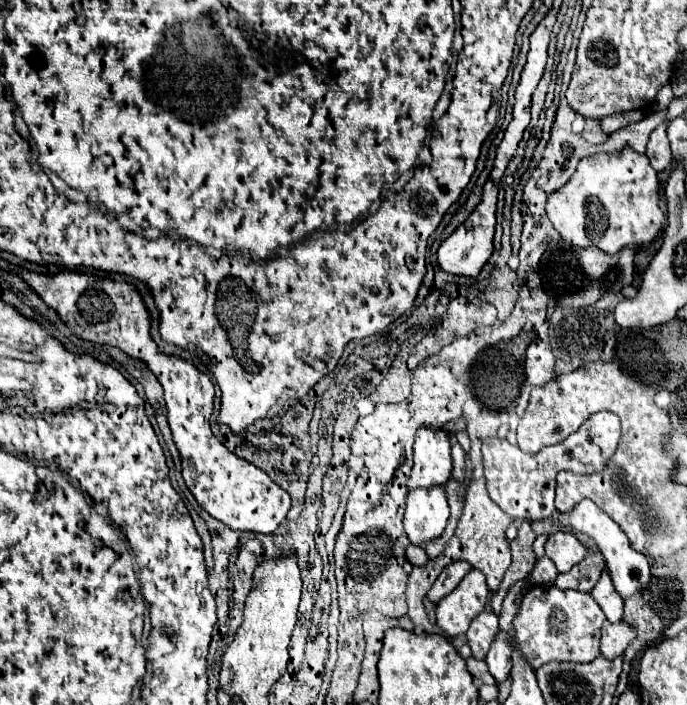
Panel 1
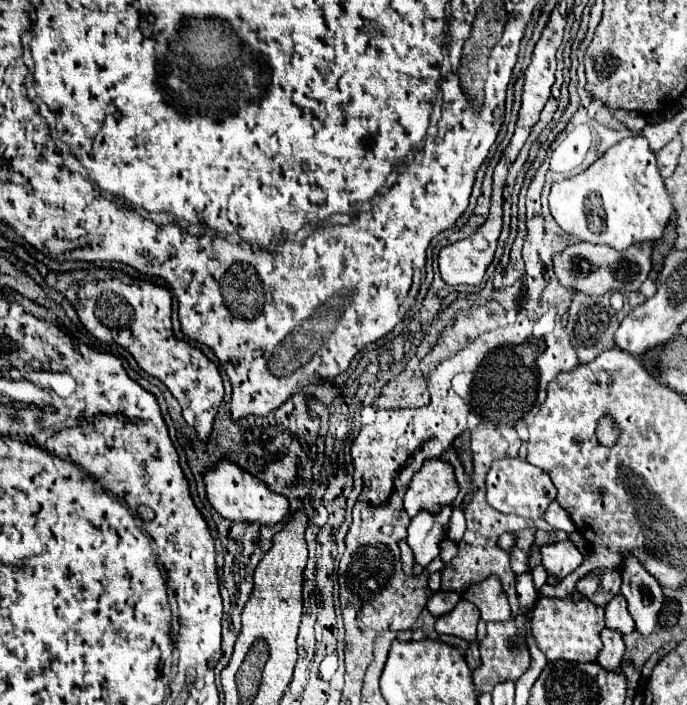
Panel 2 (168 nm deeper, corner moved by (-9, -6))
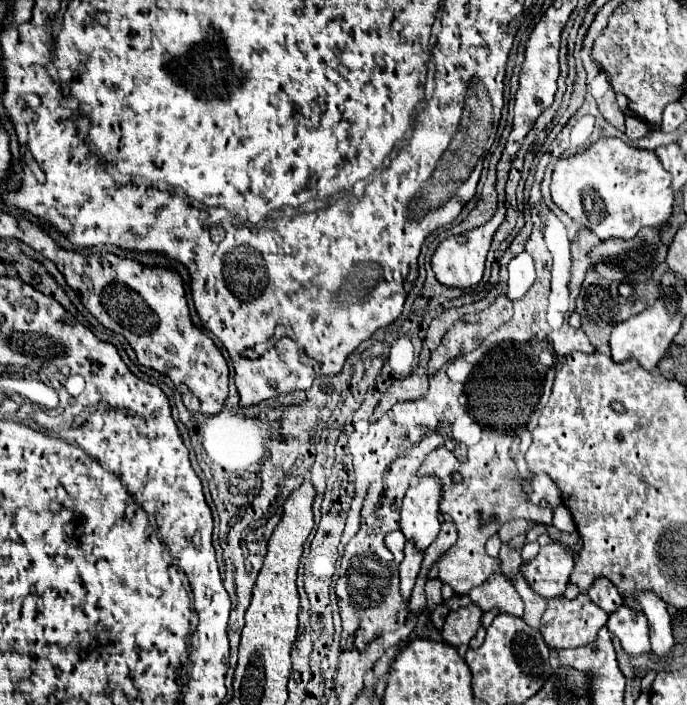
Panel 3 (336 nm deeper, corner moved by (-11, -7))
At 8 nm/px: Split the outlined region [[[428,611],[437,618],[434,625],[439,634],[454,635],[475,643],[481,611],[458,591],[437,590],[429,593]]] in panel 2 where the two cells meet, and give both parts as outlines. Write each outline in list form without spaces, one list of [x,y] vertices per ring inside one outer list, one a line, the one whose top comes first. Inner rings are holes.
[[[434,591],[429,593],[426,607],[433,617],[439,618],[457,606],[461,595],[458,591]]]
[[[462,594],[457,606],[449,613],[437,618],[434,627],[439,634],[454,635],[475,643],[479,619],[481,619],[481,611]]]

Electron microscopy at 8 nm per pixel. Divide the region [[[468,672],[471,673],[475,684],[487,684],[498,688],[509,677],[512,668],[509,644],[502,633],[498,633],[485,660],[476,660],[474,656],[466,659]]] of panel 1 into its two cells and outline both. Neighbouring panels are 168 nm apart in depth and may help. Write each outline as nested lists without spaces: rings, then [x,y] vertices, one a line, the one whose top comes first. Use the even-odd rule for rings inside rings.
[[[498,633],[495,641],[492,642],[485,663],[487,664],[490,676],[493,677],[496,686],[499,688],[508,679],[509,670],[512,668],[509,644],[506,643],[506,638],[502,633]]]
[[[474,656],[466,659],[468,672],[471,673],[475,684],[487,684],[496,686],[495,680],[490,676],[485,660],[476,660]]]

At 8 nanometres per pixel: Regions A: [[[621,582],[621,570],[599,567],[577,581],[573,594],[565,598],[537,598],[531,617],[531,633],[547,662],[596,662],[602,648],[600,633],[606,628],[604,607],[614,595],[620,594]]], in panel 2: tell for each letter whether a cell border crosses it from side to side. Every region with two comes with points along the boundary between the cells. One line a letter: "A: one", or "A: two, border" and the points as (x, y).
A: two, border (576, 592), (580, 592), (603, 608)

